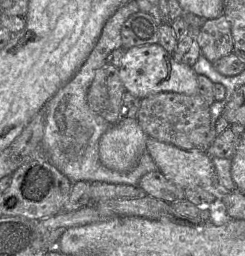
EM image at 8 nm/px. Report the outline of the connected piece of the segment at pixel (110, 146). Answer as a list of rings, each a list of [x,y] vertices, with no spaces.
[[[136,118],[120,119],[99,140],[101,164],[114,171],[132,171],[146,152],[147,139]]]

